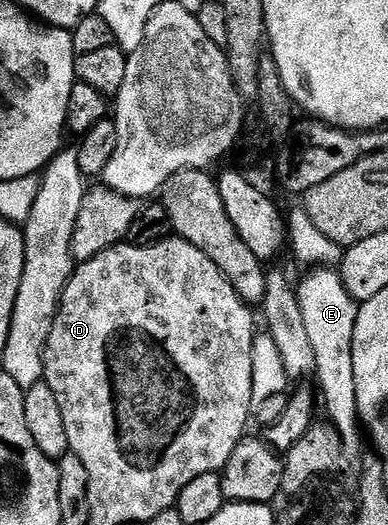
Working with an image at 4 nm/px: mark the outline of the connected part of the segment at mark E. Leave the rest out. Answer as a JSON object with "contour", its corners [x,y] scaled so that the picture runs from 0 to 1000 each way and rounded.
{"contour":[[[807,510],[789,522],[796,524],[778,533],[776,545],[771,537],[763,556],[781,594],[781,617],[791,617],[791,640],[802,646],[802,659],[812,663],[812,722],[827,731],[827,747],[838,754],[832,781],[848,787],[845,802],[879,825],[889,870],[902,882],[920,884],[936,870],[936,806],[920,785],[910,699],[910,642],[925,577],[899,562],[866,512]]]}

